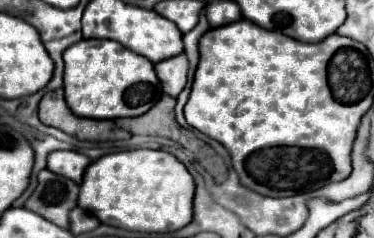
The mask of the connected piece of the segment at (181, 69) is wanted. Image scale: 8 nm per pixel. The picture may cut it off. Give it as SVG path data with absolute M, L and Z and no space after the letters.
M177 54L175 58L167 58L155 64L157 78L161 80L161 88L169 96L179 96L187 82L187 56Z

